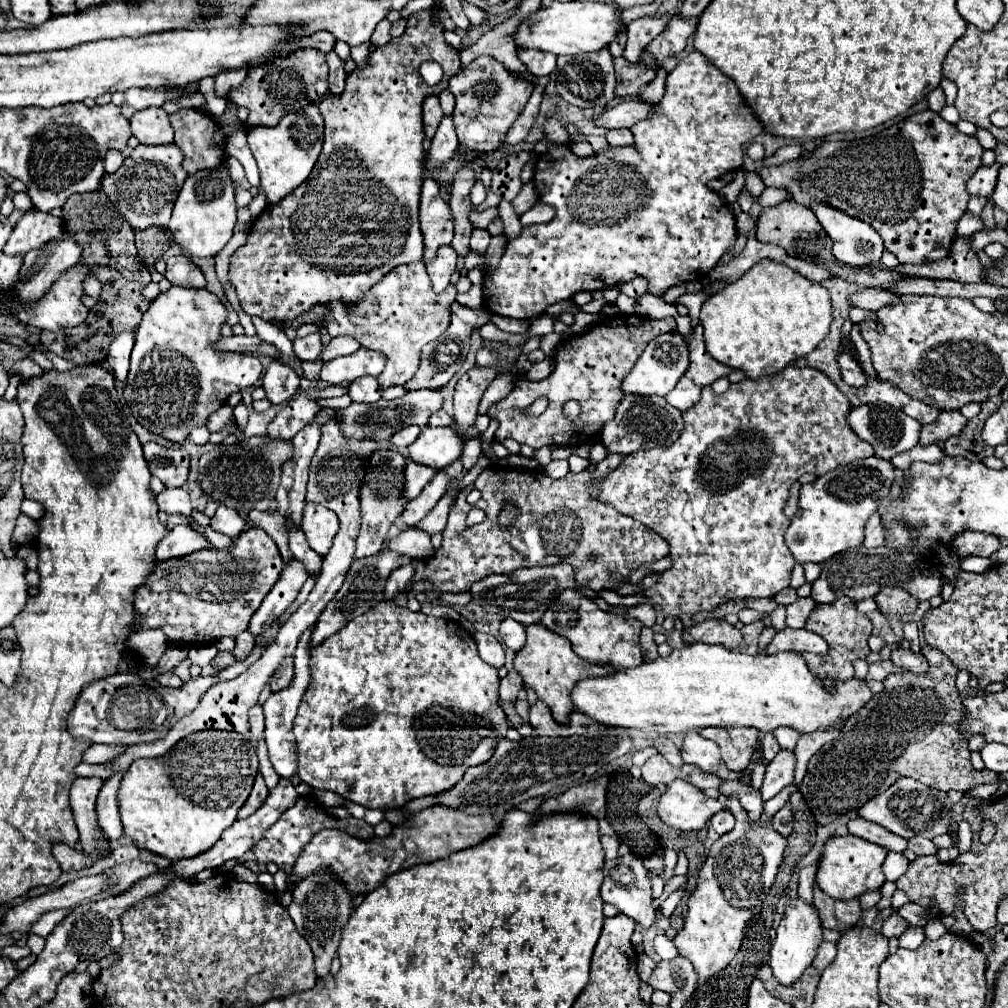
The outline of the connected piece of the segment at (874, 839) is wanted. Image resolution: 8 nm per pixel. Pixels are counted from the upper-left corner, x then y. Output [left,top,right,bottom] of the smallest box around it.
[848,817,906,851]

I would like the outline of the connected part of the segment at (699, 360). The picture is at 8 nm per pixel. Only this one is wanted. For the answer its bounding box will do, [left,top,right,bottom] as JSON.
[686,323,730,387]

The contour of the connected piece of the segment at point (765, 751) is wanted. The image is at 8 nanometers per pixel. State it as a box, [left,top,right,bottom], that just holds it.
[762,733,780,763]

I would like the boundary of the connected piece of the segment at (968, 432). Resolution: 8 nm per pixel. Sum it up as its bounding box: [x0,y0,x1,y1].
[942,395,1002,461]

